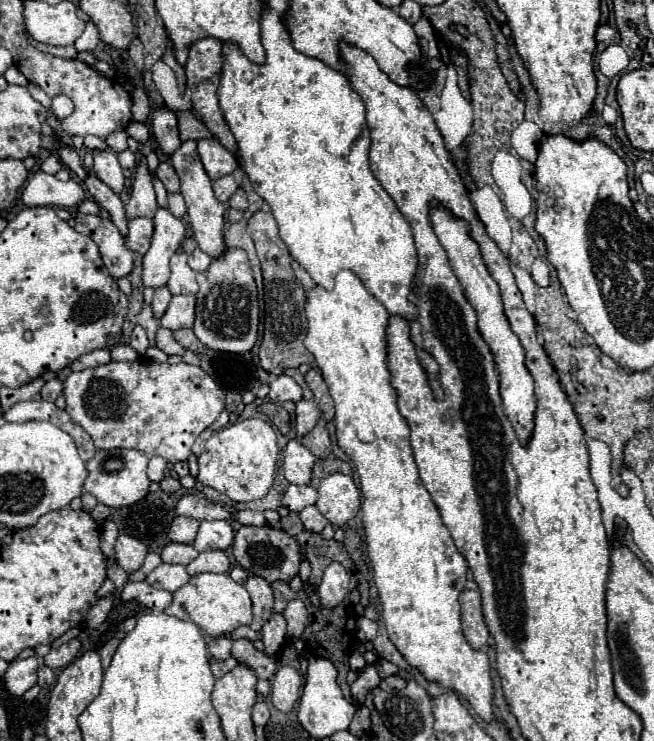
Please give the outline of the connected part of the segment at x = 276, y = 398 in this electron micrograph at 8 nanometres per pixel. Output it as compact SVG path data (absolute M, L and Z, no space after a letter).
M280 374L270 382L270 394L268 396L272 402L278 402L278 404L286 402L286 400L298 402L298 400L302 400L302 388L296 384L296 380L292 376Z

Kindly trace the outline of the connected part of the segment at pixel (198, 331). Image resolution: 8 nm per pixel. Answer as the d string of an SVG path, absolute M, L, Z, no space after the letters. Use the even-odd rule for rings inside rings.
M228 248L224 250L218 258L212 258L212 264L206 272L200 272L196 276L198 280L198 294L196 294L196 322L194 322L194 334L196 338L218 352L234 352L234 354L244 354L250 352L252 346L256 344L258 338L258 318L260 318L260 308L258 308L258 292L256 292L256 282L252 276L252 268L248 266L248 254L240 248Z

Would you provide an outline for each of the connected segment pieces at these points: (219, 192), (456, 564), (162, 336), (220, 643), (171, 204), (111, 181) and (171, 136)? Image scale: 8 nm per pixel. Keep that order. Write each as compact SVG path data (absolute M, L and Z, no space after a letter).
M222 176L222 178L218 178L218 180L212 182L212 188L214 188L216 198L220 202L226 202L238 190L238 184L236 184L236 180L232 176Z
M342 270L336 276L334 290L330 292L322 286L314 286L312 290L308 290L304 310L308 318L308 334L304 338L304 346L314 354L314 362L322 372L322 378L334 398L338 446L356 464L360 474L363 529L368 556L374 568L373 580L382 602L382 618L388 630L388 638L412 668L418 668L428 680L438 682L448 690L460 692L470 702L474 712L484 722L490 722L494 718L494 688L490 680L488 656L482 650L474 650L466 642L460 628L458 596L464 590L468 566L462 554L456 550L448 528L440 520L438 508L434 506L428 490L418 476L418 468L410 450L410 440L406 438L410 430L406 420L398 412L396 392L390 386L384 332L388 324L388 310L384 310L384 306L376 298L372 298L372 294L368 294L366 286L360 282L360 278L356 278L356 274L352 274L352 270Z
M160 328L160 330L156 332L156 346L158 346L162 352L166 352L166 354L178 354L178 356L184 354L184 348L174 340L172 332L166 330L166 328Z
M218 636L218 638L210 640L208 652L216 660L226 660L230 656L230 646L232 646L232 640L228 636Z
M178 192L168 194L168 210L170 210L176 218L182 218L182 216L186 214L186 204L184 204L182 194L178 194Z
M110 148L98 150L94 154L94 166L92 166L92 170L116 194L122 192L122 188L124 188L124 174L122 174L122 168L118 164L118 158L116 158L114 150L110 150Z
M162 106L154 112L152 118L152 132L156 142L160 144L164 154L172 154L182 142L178 138L178 120L176 120L176 112L172 112L170 108Z

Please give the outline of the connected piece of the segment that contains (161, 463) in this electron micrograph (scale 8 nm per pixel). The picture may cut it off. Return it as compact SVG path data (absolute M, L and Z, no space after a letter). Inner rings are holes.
M160 456L150 458L150 462L148 462L148 478L150 478L150 482L160 482L164 478L166 464L168 462L164 458L160 458Z

